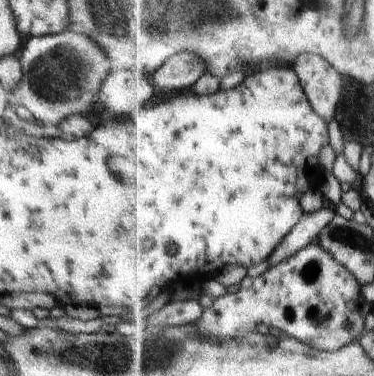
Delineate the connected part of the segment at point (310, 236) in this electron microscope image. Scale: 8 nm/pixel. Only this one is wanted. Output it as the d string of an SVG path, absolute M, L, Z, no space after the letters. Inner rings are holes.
M327 202L327 206L318 211L318 213L306 213L302 217L302 221L294 227L294 231L289 237L282 242L282 245L270 257L270 265L276 267L282 261L294 257L296 253L300 253L302 249L308 247L311 243L318 242L318 239L324 230L334 219L337 213L335 206Z

